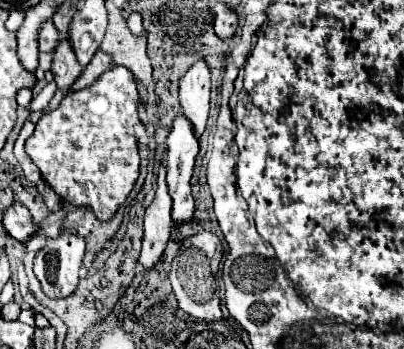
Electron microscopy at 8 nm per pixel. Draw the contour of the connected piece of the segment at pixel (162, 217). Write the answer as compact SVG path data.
M161 167L159 171L157 185L159 185L157 195L145 211L145 237L143 237L141 257L139 257L139 265L143 269L153 269L157 265L157 261L161 259L169 243L171 227L173 227L173 221L169 219L171 199L165 187L165 167Z

